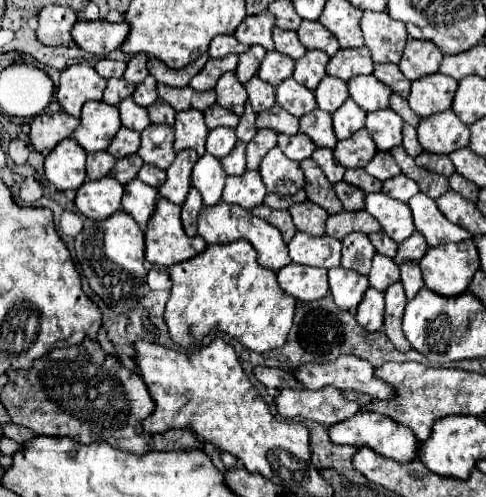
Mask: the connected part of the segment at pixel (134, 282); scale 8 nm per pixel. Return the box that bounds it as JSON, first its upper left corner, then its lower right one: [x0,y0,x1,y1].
[74,211,150,313]

